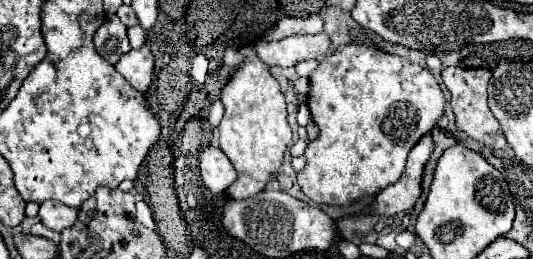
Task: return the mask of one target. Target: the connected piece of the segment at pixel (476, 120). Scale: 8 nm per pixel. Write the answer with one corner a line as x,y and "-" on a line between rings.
448,66
442,70
442,82
444,86
450,90
452,98
450,98
450,104
452,104
452,112
456,116
456,128
460,132
464,132
466,136
490,146
490,148
506,148
506,136
502,134
502,128
498,124
498,120
494,118
494,114
490,112
488,108
488,102
486,102
486,88
488,88
488,82
492,78
492,72
486,70
486,68
460,68
460,66

